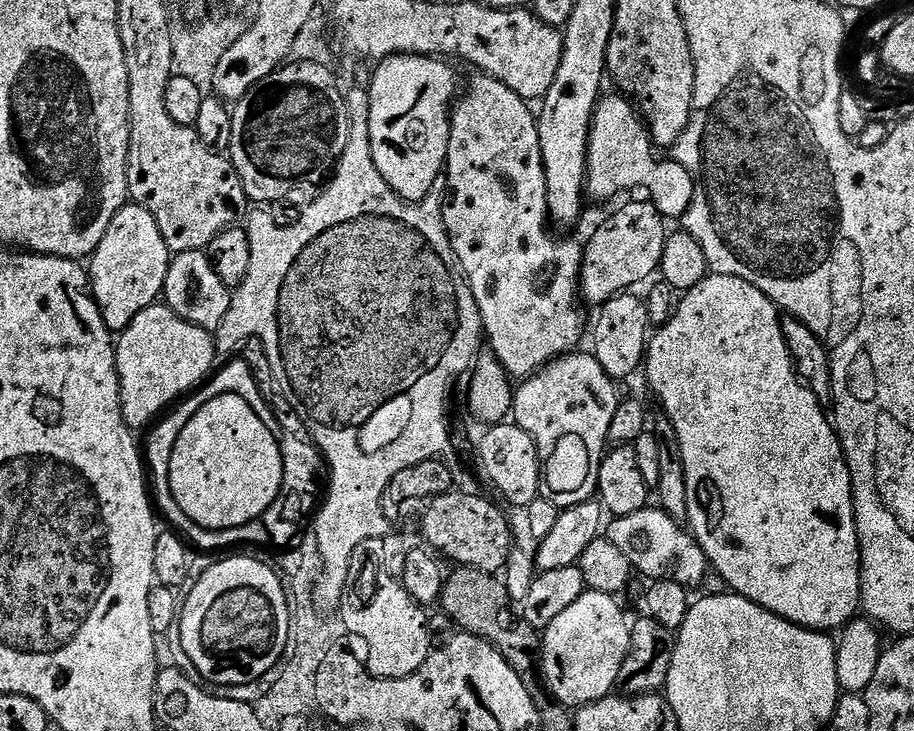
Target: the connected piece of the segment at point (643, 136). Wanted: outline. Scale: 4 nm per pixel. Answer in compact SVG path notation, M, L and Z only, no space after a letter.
M605 95L596 105L592 128L588 131L586 196L592 200L612 200L619 192L628 192L647 181L654 165L654 145L640 119L636 105L623 95Z

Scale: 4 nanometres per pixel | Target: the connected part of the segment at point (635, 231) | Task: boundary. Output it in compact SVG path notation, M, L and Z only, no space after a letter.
M647 199L624 204L583 245L578 292L583 303L603 306L607 300L629 291L631 284L640 284L657 275L664 253L666 220Z

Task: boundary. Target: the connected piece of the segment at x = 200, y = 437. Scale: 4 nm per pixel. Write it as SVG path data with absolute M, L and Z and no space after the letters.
M227 393L207 402L178 435L170 454L170 490L186 518L212 532L253 523L275 502L284 484L283 454L277 433L267 428L264 416L256 413L245 398Z

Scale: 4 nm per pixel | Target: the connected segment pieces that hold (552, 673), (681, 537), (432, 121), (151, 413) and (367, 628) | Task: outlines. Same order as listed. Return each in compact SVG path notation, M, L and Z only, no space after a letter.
M585 590L578 602L574 602L567 610L562 610L562 614L558 614L558 618L554 618L554 622L543 629L542 676L551 695L569 709L579 710L586 704L596 704L604 697L613 695L618 670L622 670L622 662L630 650L632 633L630 620L624 617L618 601L616 596Z
M649 506L634 514L615 517L611 522L613 524L609 523L606 528L606 539L614 542L614 546L618 546L618 550L622 550L622 554L626 554L633 569L639 575L641 572L646 578L645 581L669 580L670 582L678 582L683 588L689 590L695 589L695 584L696 587L703 585L704 576L710 571L708 555L704 553L702 546L696 541L696 537L681 521L670 518L670 514L666 514L658 506Z
M387 56L375 65L376 68L372 72L372 81L366 84L368 97L370 98L370 150L374 154L374 166L378 166L378 174L382 174L382 178L386 178L386 182L392 187L402 199L409 202L419 202L425 200L427 196L433 195L432 187L436 184L436 179L441 179L442 173L445 171L448 163L448 143L450 142L450 126L452 118L450 109L457 99L456 92L456 72L450 65L444 64L443 59L433 58L430 56Z
M160 302L142 310L142 314L138 314L138 318L134 318L134 322L130 322L130 326L126 326L126 330L119 333L115 346L122 414L124 421L133 430L144 427L147 429L165 409L175 405L181 397L191 393L197 386L203 385L213 371L212 363L218 360L213 333L207 328L199 328L186 322L177 312L173 312L171 308Z
M358 550L352 555L352 562L348 570L348 581L342 588L342 595L339 599L340 602L340 611L338 613L339 619L344 621L345 630L349 637L357 636L358 639L364 643L365 652L362 652L362 659L368 669L368 672L375 676L378 680L397 680L398 678L406 678L410 674L417 672L423 664L428 661L428 657L434 648L434 639L431 633L428 632L428 621L430 619L429 613L424 612L425 609L420 603L417 602L414 598L410 598L410 594L406 589L404 589L403 583L395 575L392 576L388 573L388 568L386 565L380 561L380 556L376 552L364 552L368 550Z

